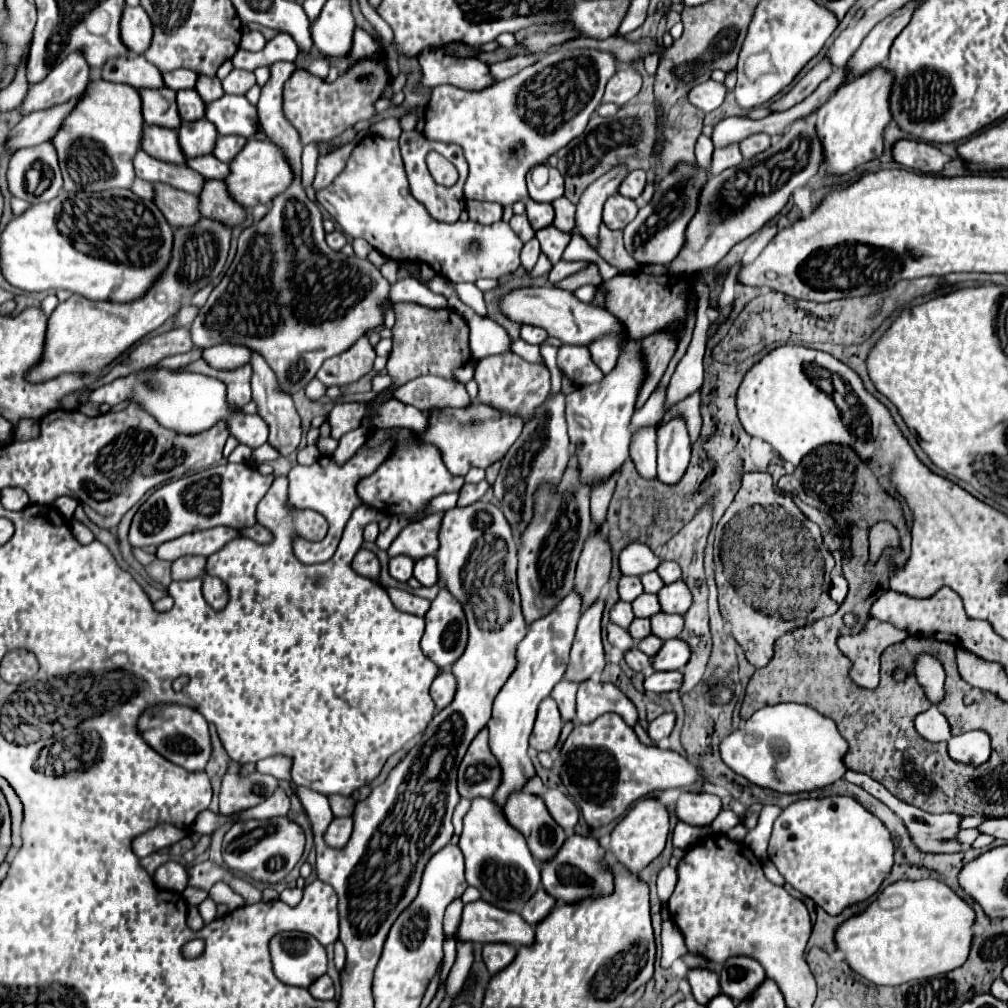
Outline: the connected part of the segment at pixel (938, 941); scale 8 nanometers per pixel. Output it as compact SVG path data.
M937 879L921 881L897 881L887 885L869 907L849 919L845 919L835 929L835 945L845 953L847 965L875 985L903 985L913 979L927 979L955 967L961 967L969 955L971 947L971 925L975 921L973 909L957 897L945 883Z

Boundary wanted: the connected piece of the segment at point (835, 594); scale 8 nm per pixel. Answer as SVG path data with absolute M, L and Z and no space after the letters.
M833 575L833 585L831 585L831 591L829 591L831 599L841 605L841 603L845 601L847 593L849 593L849 583L847 583L847 579L845 579L843 575Z

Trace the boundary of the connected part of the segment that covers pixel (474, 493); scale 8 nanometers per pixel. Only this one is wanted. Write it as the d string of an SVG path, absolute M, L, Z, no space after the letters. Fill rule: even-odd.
M483 479L481 483L465 483L459 491L459 507L465 507L465 505L471 505L473 501L479 501L489 489L489 483Z

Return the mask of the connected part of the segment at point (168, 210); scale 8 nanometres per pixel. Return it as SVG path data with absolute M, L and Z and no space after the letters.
M155 185L155 203L173 229L191 227L203 219L199 213L199 197L169 185Z

